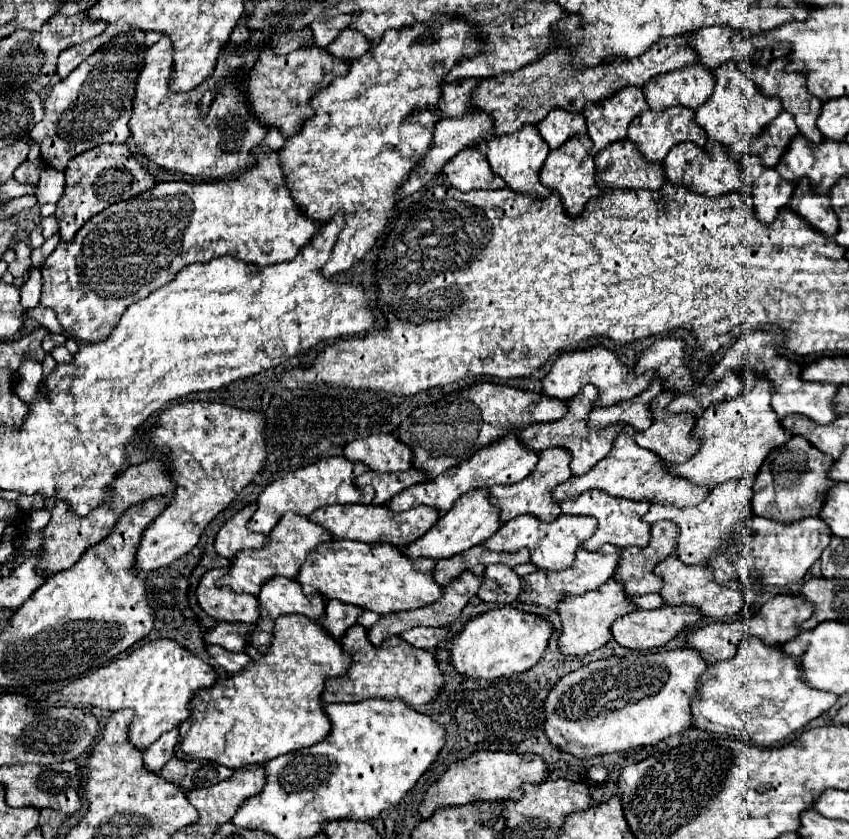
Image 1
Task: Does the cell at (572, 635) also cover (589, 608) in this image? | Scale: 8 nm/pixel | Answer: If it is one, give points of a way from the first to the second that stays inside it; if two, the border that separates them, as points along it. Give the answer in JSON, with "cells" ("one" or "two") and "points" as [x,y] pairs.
{"cells":"one","points":[[587,626]]}

